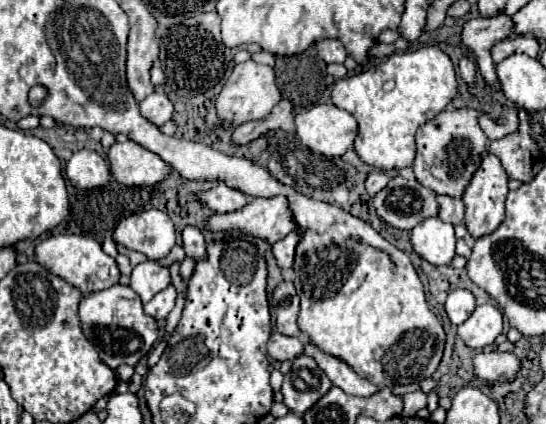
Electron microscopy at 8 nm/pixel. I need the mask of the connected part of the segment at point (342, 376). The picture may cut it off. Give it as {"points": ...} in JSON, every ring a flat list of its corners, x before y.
{"points":[[307,342,305,354,315,356,319,368,323,368,323,372,329,376,329,380,333,382,333,386,339,386,347,394,353,394,353,396,371,396,371,394,375,394,379,390,379,386,375,386,369,380,365,380,359,374,355,374,345,362,341,362,335,356,329,356,329,354,321,352,311,342]]}

